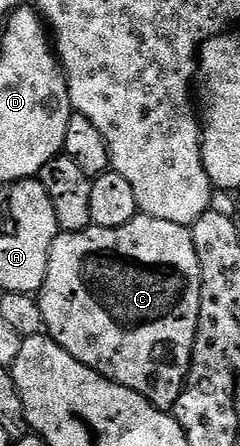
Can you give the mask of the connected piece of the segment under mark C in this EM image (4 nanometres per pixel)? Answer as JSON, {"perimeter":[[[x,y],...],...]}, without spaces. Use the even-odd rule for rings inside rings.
{"perimeter":[[[138,213],[130,223],[119,229],[103,229],[91,225],[85,231],[59,233],[51,245],[51,253],[47,261],[47,277],[39,292],[39,302],[45,322],[45,331],[49,338],[63,349],[67,349],[67,353],[71,353],[71,357],[75,357],[75,361],[87,365],[103,378],[110,379],[113,383],[118,383],[139,393],[160,411],[172,412],[173,407],[179,401],[181,390],[185,388],[185,378],[189,376],[189,366],[193,360],[193,346],[199,325],[199,305],[201,304],[199,257],[195,253],[193,232],[189,227],[175,225],[175,221],[159,221],[150,215]]]}

